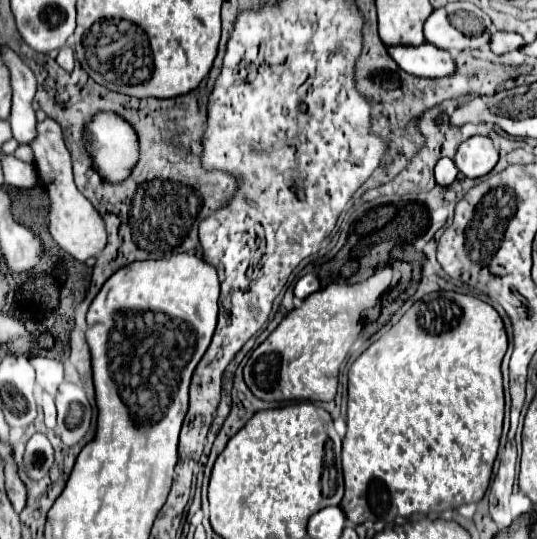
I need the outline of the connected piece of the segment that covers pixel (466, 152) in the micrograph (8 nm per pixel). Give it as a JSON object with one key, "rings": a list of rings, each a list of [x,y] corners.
{"rings":[[[473,135],[465,139],[455,155],[457,169],[467,177],[487,175],[499,161],[499,153],[487,135]]]}

